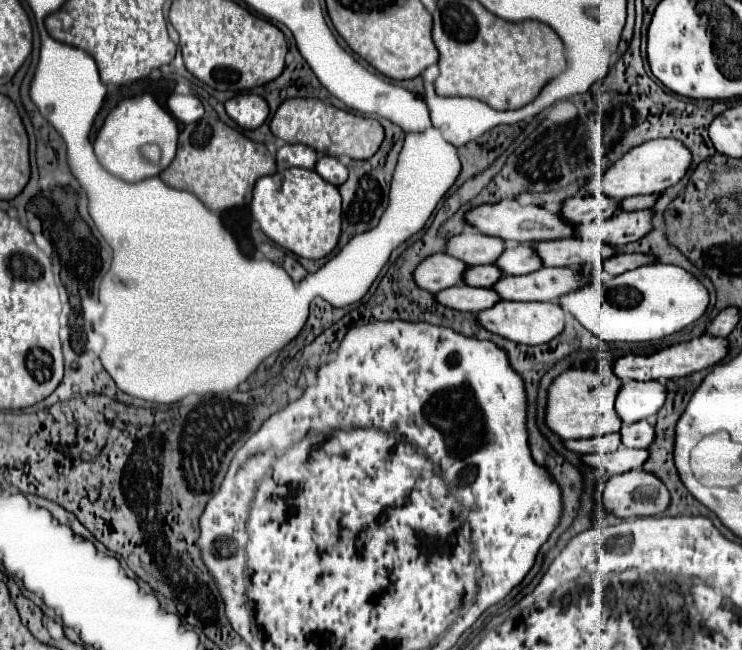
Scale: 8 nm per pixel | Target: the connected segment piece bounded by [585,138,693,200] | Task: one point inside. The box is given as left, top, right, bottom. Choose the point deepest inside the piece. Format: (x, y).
(654, 166)

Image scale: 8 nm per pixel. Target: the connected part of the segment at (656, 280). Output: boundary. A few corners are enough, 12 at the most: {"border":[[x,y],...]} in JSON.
{"border":[[651,264],[561,296],[605,342],[649,342],[699,320],[709,290]]}

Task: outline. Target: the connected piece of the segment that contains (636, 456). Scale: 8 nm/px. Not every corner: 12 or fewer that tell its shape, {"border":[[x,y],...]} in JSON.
{"border":[[621,448],[587,454],[583,462],[609,476],[641,468],[649,450]]}

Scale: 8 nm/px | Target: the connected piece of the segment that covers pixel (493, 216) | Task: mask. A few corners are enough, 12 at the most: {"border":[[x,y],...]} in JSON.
{"border":[[517,200],[477,206],[467,222],[515,242],[571,238],[575,226]]}

